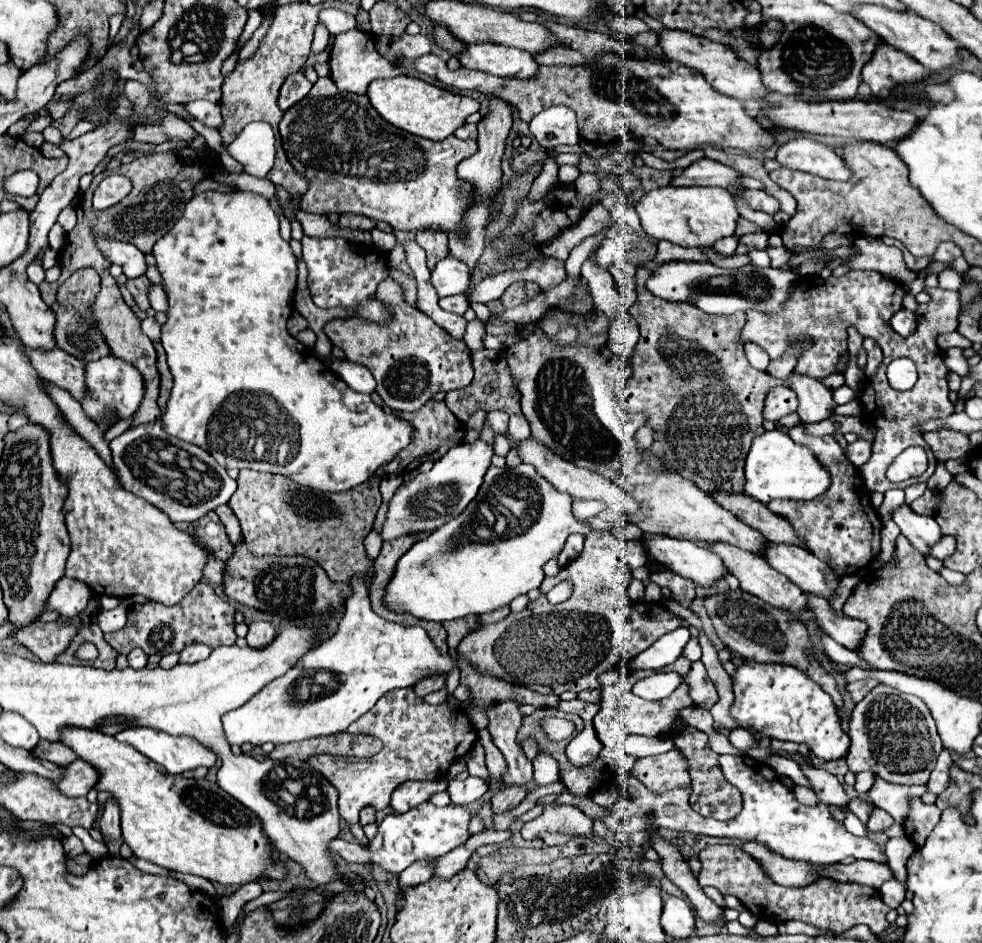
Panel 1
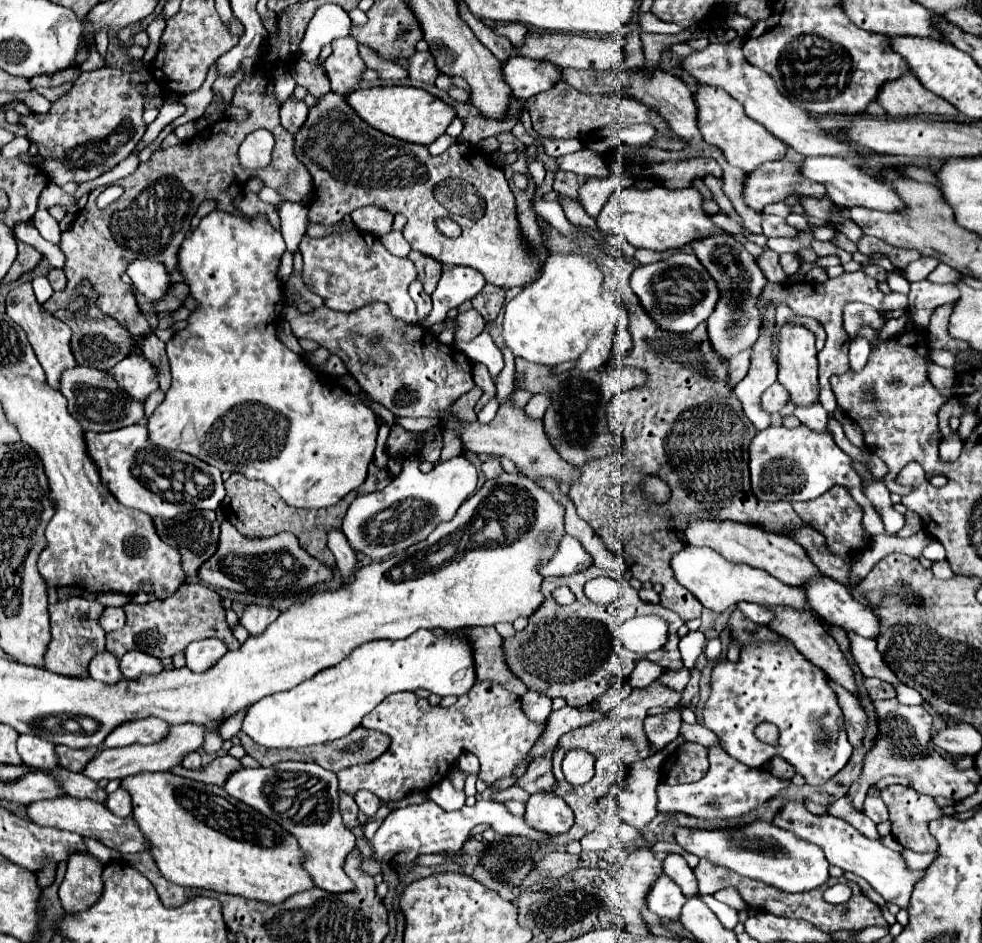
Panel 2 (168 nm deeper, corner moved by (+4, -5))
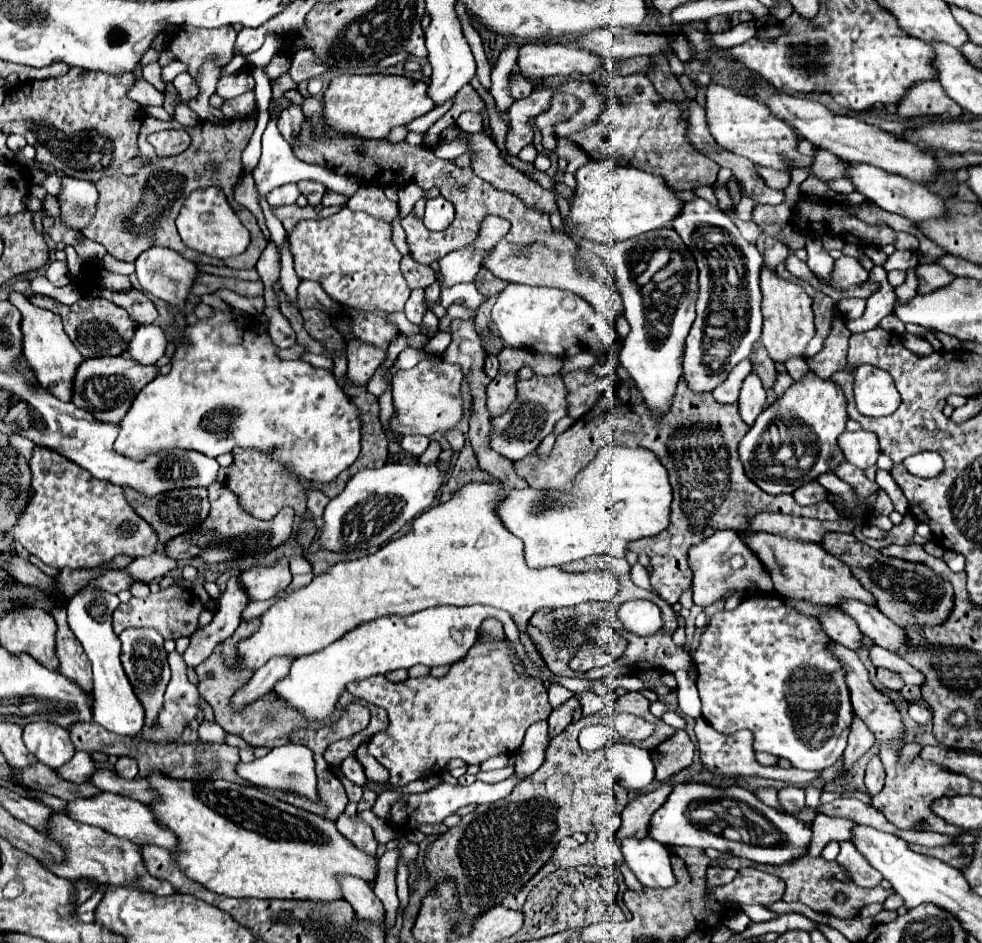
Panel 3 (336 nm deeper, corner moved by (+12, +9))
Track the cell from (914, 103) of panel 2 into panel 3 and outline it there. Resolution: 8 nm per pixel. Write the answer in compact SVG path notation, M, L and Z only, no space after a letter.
M926 81L908 89L904 103L898 105L898 115L902 119L926 117L926 115L932 115L932 117L950 115L954 119L954 117L960 117L962 113L964 113L962 107L944 93L938 81L932 81L932 83Z

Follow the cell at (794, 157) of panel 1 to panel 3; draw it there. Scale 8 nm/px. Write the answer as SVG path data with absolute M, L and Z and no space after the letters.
M848 163L846 173L848 173L848 179L854 183L856 191L860 191L866 199L876 203L884 211L898 213L916 223L928 221L928 219L940 219L940 217L948 215L948 209L946 209L946 203L942 197L938 197L936 193L932 193L928 187L924 187L920 183L908 181L906 177L900 177L894 173L884 173L882 169L876 169L872 165L856 165L856 163Z

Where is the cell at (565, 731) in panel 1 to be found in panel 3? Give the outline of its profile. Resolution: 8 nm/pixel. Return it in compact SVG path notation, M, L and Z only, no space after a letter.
M478 633L476 643L466 653L466 657L462 661L456 661L450 667L450 671L440 679L420 677L420 679L402 681L402 683L392 683L384 675L372 675L368 679L348 683L348 691L358 699L364 699L388 711L390 725L386 731L380 731L370 739L368 753L374 755L378 763L382 763L388 769L390 773L388 785L392 787L408 785L410 781L416 781L422 777L440 775L444 773L446 763L454 757L462 759L468 765L480 765L488 757L516 753L516 749L520 749L522 745L526 729L536 721L548 719L552 711L548 703L548 693L542 681L530 675L516 673L508 641L486 637L484 633Z

